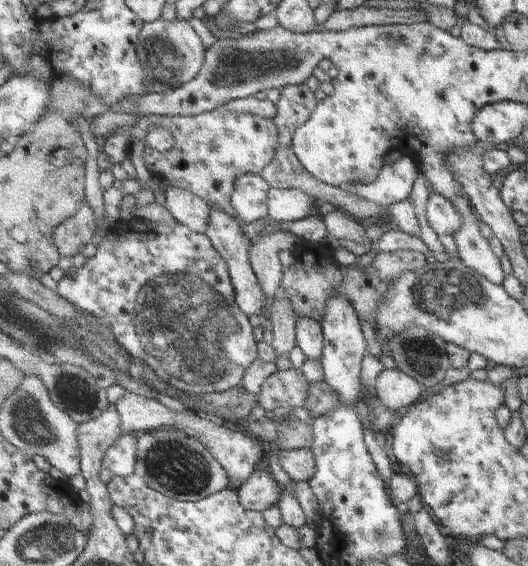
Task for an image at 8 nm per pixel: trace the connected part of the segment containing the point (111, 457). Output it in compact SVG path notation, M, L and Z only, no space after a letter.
M124 434L107 450L102 465L113 476L129 476L137 468L137 439L136 434Z

